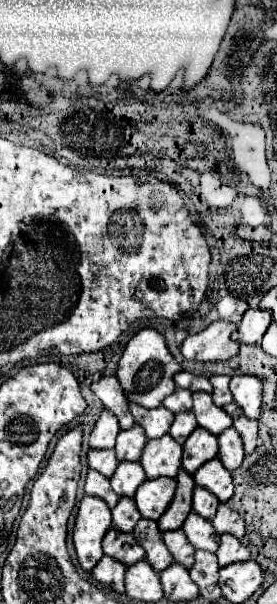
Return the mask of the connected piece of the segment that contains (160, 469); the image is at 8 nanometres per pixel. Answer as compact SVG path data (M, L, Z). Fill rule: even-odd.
M169 433L159 439L151 439L145 445L141 465L147 473L147 479L175 477L181 467L181 445L173 441Z

